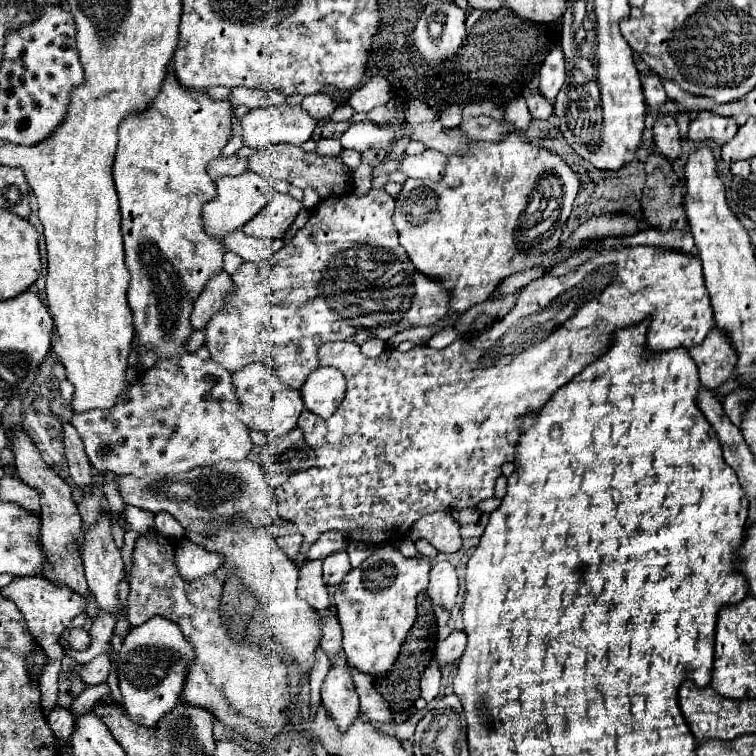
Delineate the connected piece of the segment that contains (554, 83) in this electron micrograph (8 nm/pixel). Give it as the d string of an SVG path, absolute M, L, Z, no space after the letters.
M555 48L543 62L539 70L539 92L549 100L555 102L557 92L565 82L565 60L559 48Z

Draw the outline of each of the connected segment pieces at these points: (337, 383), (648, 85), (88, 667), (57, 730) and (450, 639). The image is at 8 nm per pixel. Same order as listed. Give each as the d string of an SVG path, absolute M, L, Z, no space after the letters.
M317 368L301 388L305 408L321 418L329 418L345 396L345 376L337 368Z
M649 74L649 76L641 76L641 82L643 82L647 104L651 108L661 108L667 102L667 94L663 90L661 78L657 74Z
M99 654L99 656L93 658L91 662L83 664L83 668L79 670L79 676L81 676L81 680L83 680L87 686L95 686L95 684L107 682L109 670L111 670L109 656L107 656L107 654Z
M55 708L49 712L47 716L47 722L53 730L53 734L57 736L59 740L59 746L65 746L67 740L71 738L73 734L73 726L75 726L75 720L73 720L73 714L69 710L63 710L63 708Z
M455 630L445 640L437 642L435 658L439 660L439 664L455 662L455 660L459 660L463 656L465 646L467 646L467 634L463 630Z

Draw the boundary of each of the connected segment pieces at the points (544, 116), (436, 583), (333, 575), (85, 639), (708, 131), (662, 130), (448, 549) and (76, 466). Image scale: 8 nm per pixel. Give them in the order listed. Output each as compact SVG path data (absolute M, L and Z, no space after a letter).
M527 94L525 100L533 120L549 120L549 116L553 114L553 106L545 98L541 98L541 94Z
M437 562L429 574L429 596L433 604L453 610L457 598L457 572L451 562Z
M333 552L323 560L323 580L327 586L337 586L351 570L347 552Z
M73 628L73 630L69 630L69 634L67 634L67 644L69 644L71 650L87 650L89 644L91 644L89 632L83 630L83 628Z
M699 112L697 120L689 122L689 138L693 142L715 140L719 146L727 144L737 134L737 124L733 118L719 116L715 112Z
M659 118L653 128L655 144L661 156L667 160L677 160L681 154L681 140L679 140L679 128L675 118Z
M433 512L427 514L413 526L409 532L411 540L427 540L431 546L435 546L443 554L453 554L461 550L463 538L459 534L459 524L451 518L451 512Z
M69 422L63 424L63 444L65 444L65 454L69 460L69 474L71 480L81 486L87 488L91 486L91 466L89 460L85 458L83 446L81 446L81 438L75 434L73 426L69 426Z

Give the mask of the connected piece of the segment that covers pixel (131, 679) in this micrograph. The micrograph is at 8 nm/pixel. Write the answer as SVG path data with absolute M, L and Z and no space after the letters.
M155 616L149 622L131 628L119 650L117 676L123 694L123 708L127 716L141 726L155 726L157 720L171 712L181 696L185 684L185 670L189 668L189 642L185 642L177 624Z

